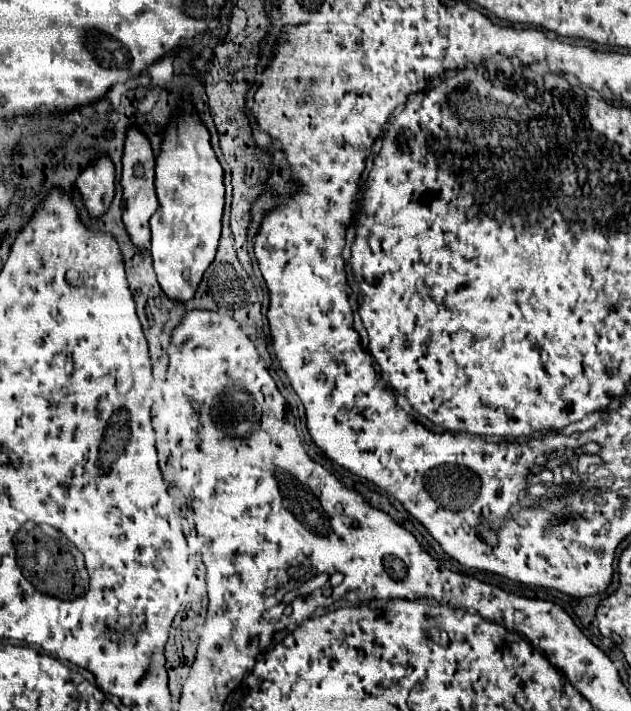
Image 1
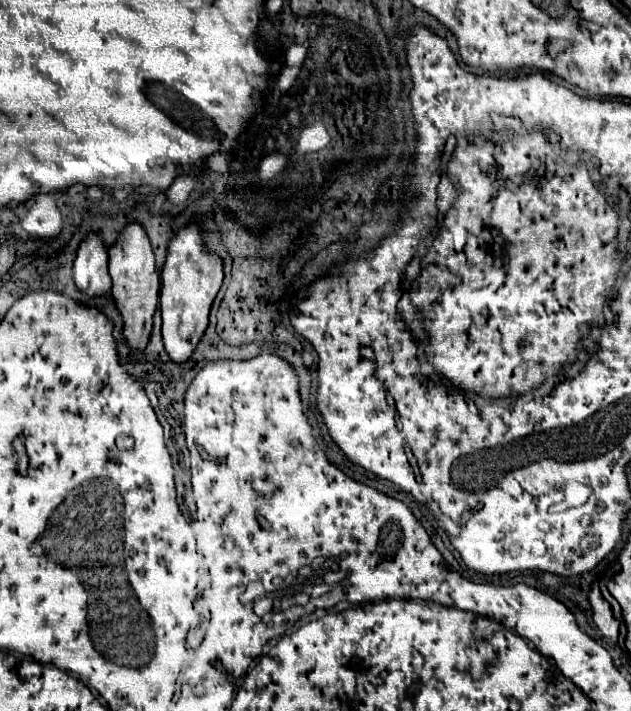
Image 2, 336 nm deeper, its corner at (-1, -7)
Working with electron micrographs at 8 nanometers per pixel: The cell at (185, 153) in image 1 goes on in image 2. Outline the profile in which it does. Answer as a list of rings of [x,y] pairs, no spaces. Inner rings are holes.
[[[198,226],[182,228],[168,244],[168,258],[162,270],[160,292],[164,348],[172,362],[184,364],[186,360],[190,360],[200,338],[204,336],[204,330],[208,328],[210,306],[222,286],[222,280],[224,280],[222,260],[204,250],[200,228]]]

